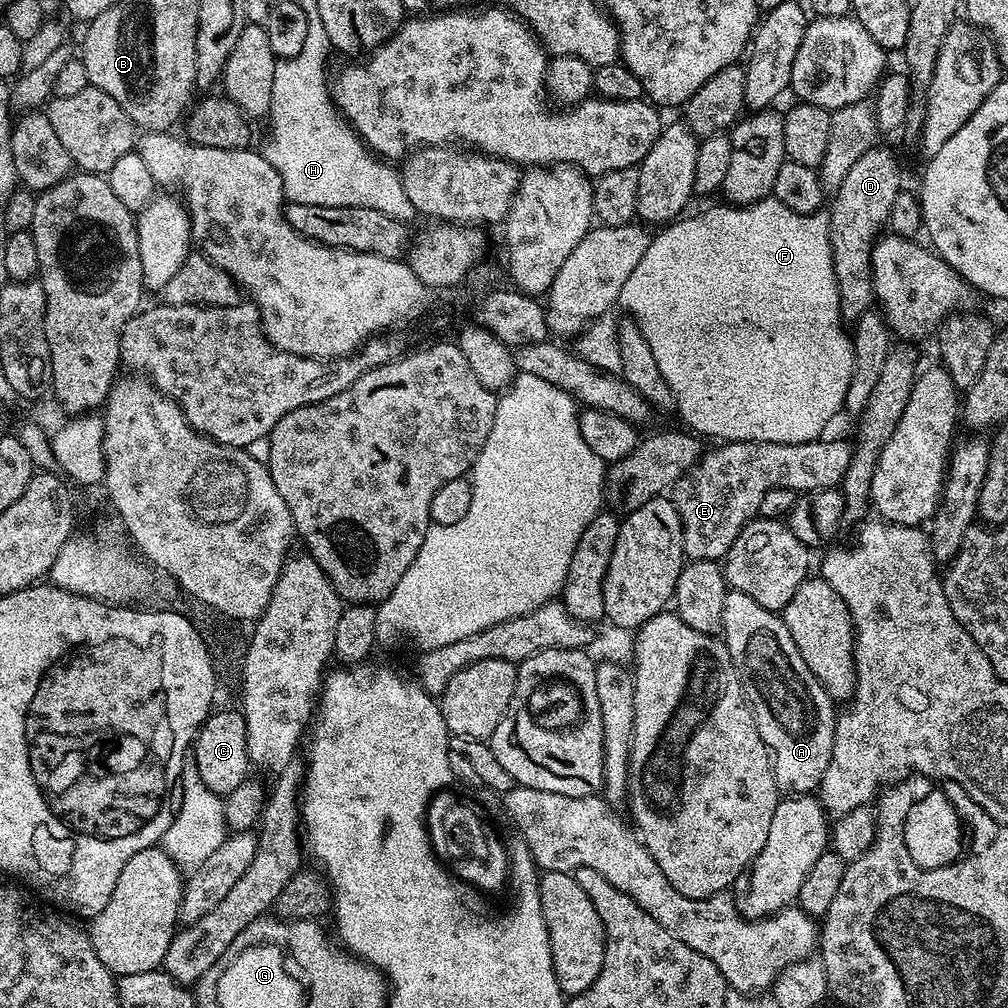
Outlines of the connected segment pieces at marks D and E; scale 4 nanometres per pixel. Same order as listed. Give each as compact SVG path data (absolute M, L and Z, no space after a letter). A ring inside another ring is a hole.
M874 146L850 166L846 178L835 189L828 212L828 233L834 262L834 278L840 295L840 311L843 319L855 322L862 313L873 307L876 299L872 277L872 245L885 231L890 218L890 206L902 190L900 164L888 148Z
M821 438L805 444L783 444L782 442L754 442L753 440L733 440L721 443L701 455L700 461L670 489L670 499L680 510L682 520L682 546L688 560L723 561L728 555L730 546L734 546L734 538L742 534L742 530L751 520L757 519L762 498L775 488L794 490L798 494L817 492L827 488L836 488L846 474L852 461L853 445L844 440L828 440Z

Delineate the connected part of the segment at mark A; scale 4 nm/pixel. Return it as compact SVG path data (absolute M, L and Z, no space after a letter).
M731 590L726 594L726 602L722 602L722 639L728 648L740 684L744 687L744 697L756 719L758 734L772 757L772 773L777 789L788 796L815 793L822 782L822 774L826 774L826 766L830 766L836 733L837 705L828 697L818 678L810 674L810 666L802 662L802 654L798 654L798 646L794 646L794 638L790 638L790 630L786 630L783 619L777 613L758 606L758 602L750 598L750 594Z

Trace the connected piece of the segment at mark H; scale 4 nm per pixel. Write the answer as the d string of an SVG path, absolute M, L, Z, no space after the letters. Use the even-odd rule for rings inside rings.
M323 28L314 29L303 42L302 50L291 59L277 59L274 74L270 122L270 141L264 155L282 178L285 201L310 206L366 206L366 210L378 210L405 222L417 215L416 208L406 198L404 182L399 171L377 158L351 124L340 115L332 103L330 72L328 76L328 52L330 45Z

